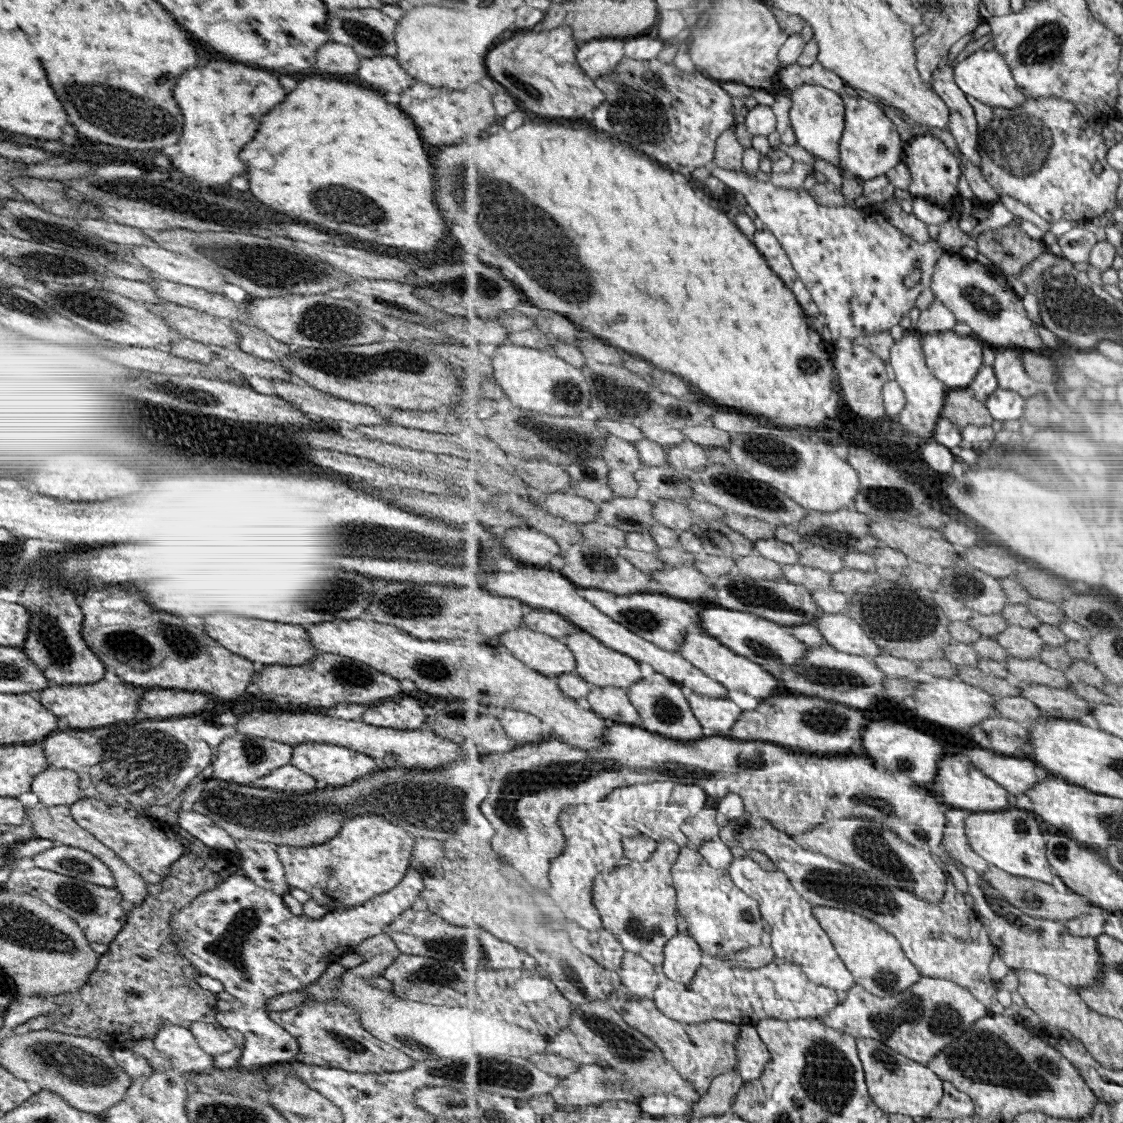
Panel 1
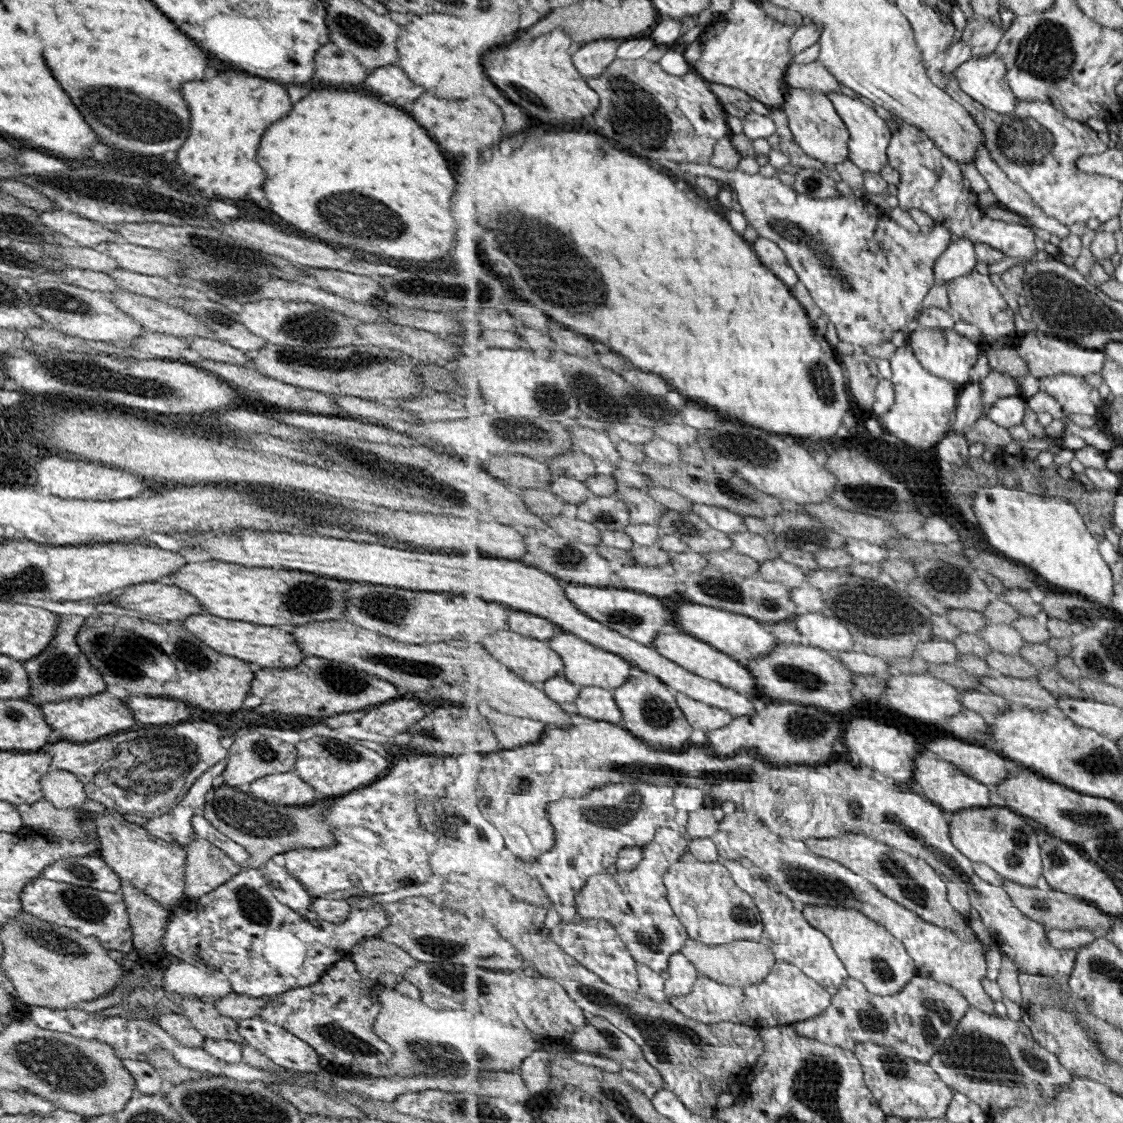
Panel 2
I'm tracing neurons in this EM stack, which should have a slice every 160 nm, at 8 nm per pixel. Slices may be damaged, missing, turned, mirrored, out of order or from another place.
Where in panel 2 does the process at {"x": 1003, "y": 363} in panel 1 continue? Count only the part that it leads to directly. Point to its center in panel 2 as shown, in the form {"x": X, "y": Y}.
{"x": 998, "y": 385}

